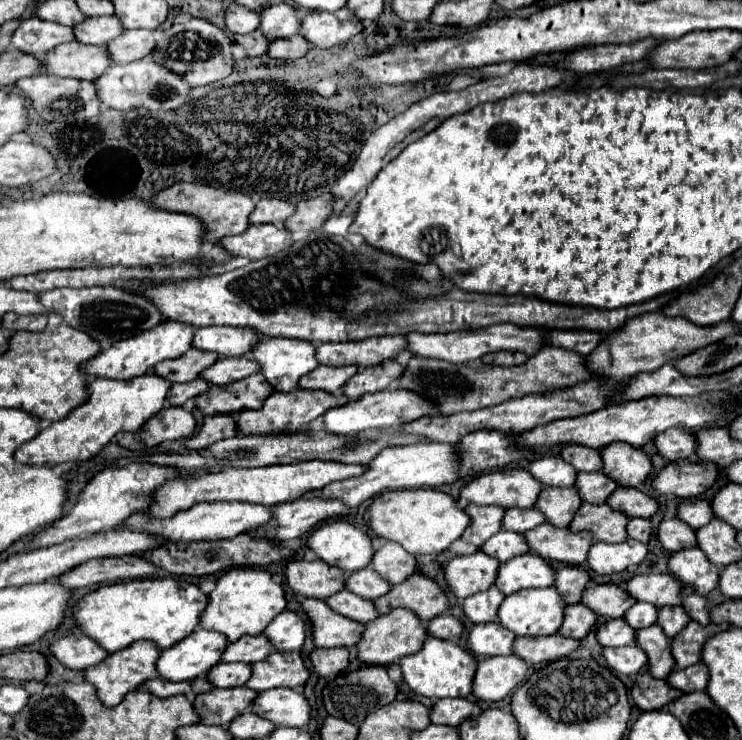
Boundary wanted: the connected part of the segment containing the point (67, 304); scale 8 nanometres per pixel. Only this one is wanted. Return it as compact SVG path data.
M88 287L88 289L50 289L38 295L38 301L48 313L56 313L62 321L74 329L86 331L90 337L110 347L116 341L128 339L140 331L156 327L162 321L160 311L152 307L144 297L132 295L120 287Z

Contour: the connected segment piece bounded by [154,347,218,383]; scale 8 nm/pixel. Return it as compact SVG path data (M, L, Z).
M192 347L192 351L186 351L184 355L180 355L180 359L170 359L170 361L158 363L154 367L154 371L158 375L166 377L170 383L184 383L184 381L198 379L204 369L214 365L216 359L218 359L216 353L200 351L200 349Z

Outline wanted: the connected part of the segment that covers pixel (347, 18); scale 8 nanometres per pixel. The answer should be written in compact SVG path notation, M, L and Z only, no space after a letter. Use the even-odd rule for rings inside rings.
M338 9L334 13L308 11L308 15L302 19L302 37L310 45L320 49L340 45L350 37L358 35L360 31L362 31L360 19L356 19L356 15L352 15L352 11L348 9Z

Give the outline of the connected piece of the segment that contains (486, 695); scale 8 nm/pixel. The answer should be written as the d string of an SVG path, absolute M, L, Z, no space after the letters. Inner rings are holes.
M516 655L482 659L474 671L472 695L480 701L500 701L514 691L524 675L526 663Z

